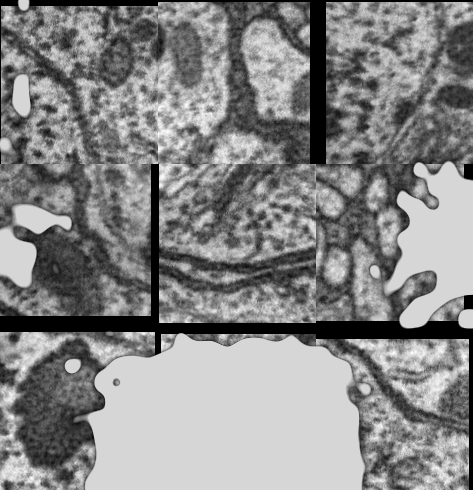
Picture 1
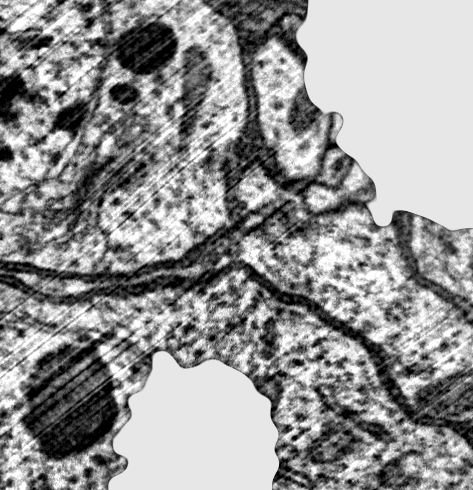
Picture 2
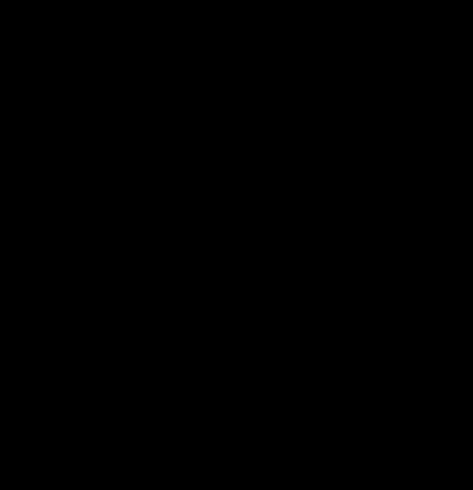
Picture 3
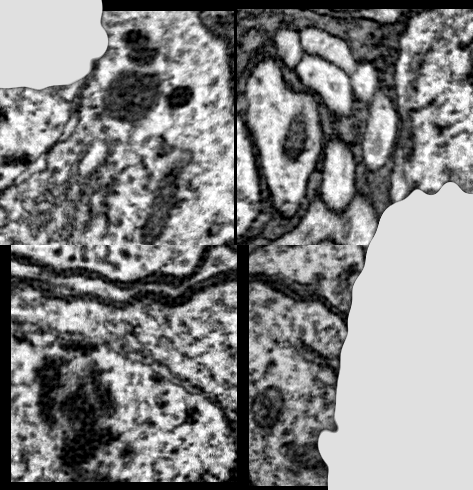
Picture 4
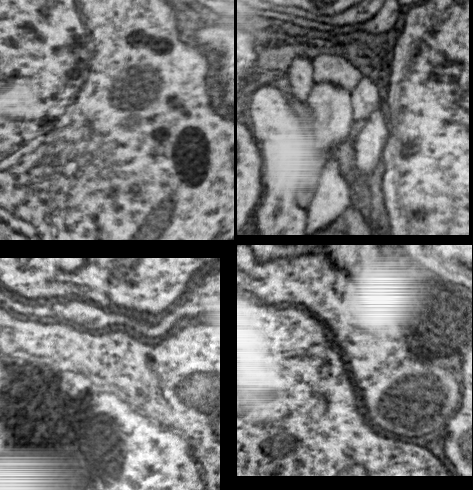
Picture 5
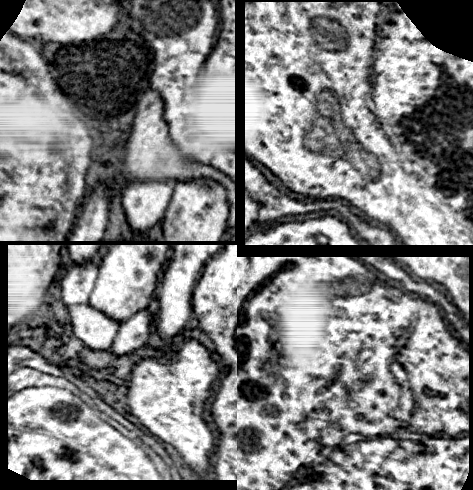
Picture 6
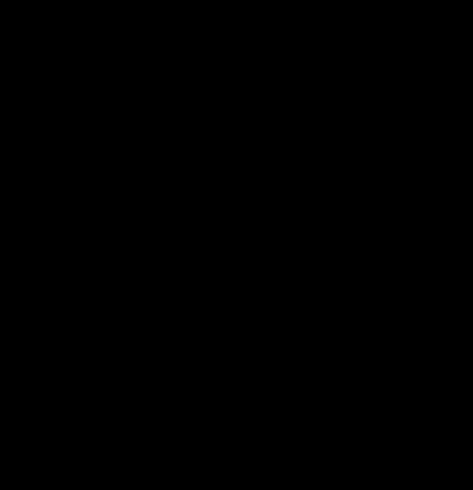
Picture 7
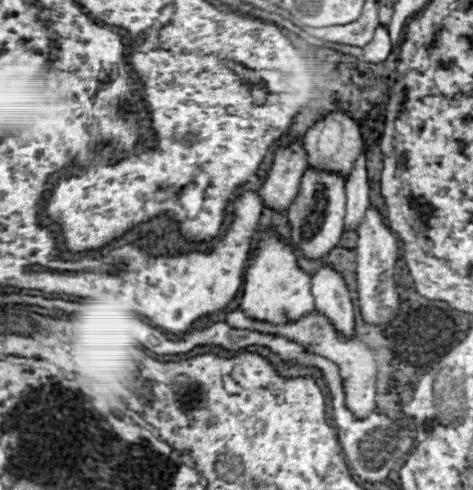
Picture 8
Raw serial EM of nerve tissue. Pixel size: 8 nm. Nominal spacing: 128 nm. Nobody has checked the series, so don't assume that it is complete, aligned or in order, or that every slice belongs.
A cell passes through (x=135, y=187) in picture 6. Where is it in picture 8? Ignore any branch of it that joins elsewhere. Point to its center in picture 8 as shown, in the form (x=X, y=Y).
(x=329, y=288)

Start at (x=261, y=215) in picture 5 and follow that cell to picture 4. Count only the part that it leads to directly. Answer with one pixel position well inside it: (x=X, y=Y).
(x=289, y=132)

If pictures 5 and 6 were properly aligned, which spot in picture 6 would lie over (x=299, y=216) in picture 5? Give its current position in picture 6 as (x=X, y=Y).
(x=168, y=226)

